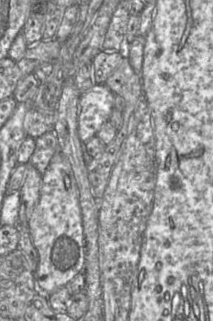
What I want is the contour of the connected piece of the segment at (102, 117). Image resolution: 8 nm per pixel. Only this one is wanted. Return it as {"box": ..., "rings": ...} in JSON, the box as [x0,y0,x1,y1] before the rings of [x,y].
{"box":[78,84,114,143],"rings":[[[94,84],[89,90],[81,94],[78,113],[78,135],[83,143],[96,136],[101,126],[109,120],[114,106],[114,95],[106,84]]]}

